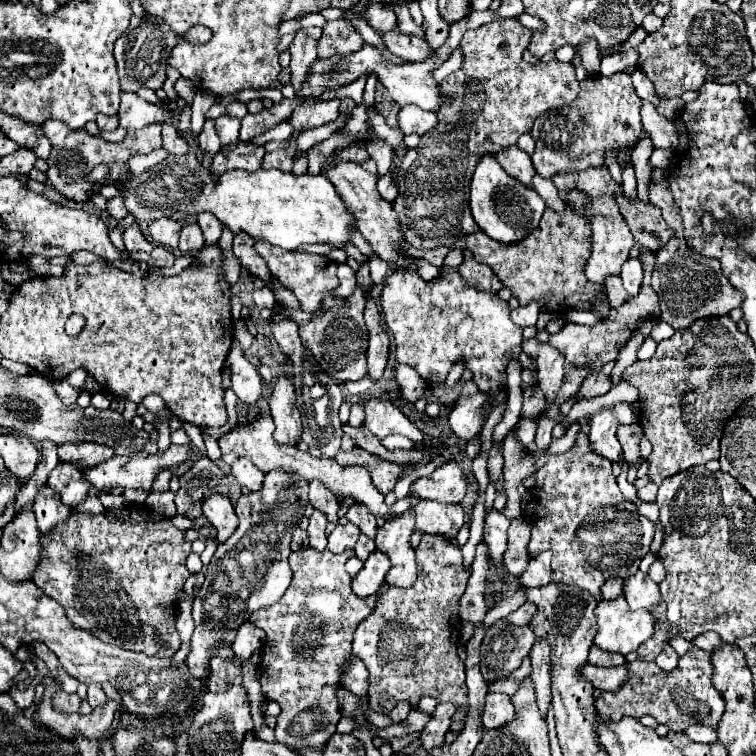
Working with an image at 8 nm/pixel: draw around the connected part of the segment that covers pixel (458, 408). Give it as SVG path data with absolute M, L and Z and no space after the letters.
M464 382L456 384L456 388L462 388L462 394L450 412L450 428L460 440L472 440L482 430L482 410L490 404L488 396L478 392L476 384Z

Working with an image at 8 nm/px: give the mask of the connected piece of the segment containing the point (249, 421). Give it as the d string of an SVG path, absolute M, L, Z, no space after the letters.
M248 414L238 416L236 424L218 440L220 442L220 450L222 450L222 460L226 464L232 464L234 458L244 456L248 460L252 460L252 464L256 468L260 468L262 472L270 472L274 468L286 468L286 472L294 472L306 480L320 480L326 488L330 488L334 494L338 496L352 496L354 500L362 502L374 516L386 516L392 518L390 514L390 506L384 504L384 496L378 494L378 490L374 488L370 474L366 468L362 466L350 466L350 468L342 468L336 460L330 458L314 458L308 452L298 450L296 446L286 446L286 444L278 444L272 436L272 416L270 414L258 414L254 418L250 418Z

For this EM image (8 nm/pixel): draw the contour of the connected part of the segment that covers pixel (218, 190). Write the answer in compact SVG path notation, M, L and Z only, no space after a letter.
M194 154L186 156L168 156L162 162L158 162L154 168L142 172L142 174L128 174L118 182L120 190L124 192L124 206L134 216L136 222L152 224L160 218L170 218L176 212L182 212L186 216L198 216L202 212L214 214L220 224L224 224L234 236L238 232L246 232L256 240L270 242L272 246L280 246L284 250L296 250L300 244L316 244L316 242L334 242L344 244L348 242L348 228L356 228L354 218L346 212L342 198L334 192L334 186L326 180L326 176L294 176L292 172L282 170L256 170L256 172L244 172L244 170L228 170L222 176L212 176L210 168L204 168L202 162Z

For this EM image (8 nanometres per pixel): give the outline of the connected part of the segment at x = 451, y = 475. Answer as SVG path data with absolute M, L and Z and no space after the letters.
M448 462L436 468L430 476L418 478L412 484L412 494L422 500L460 504L466 494L466 478L456 462Z

